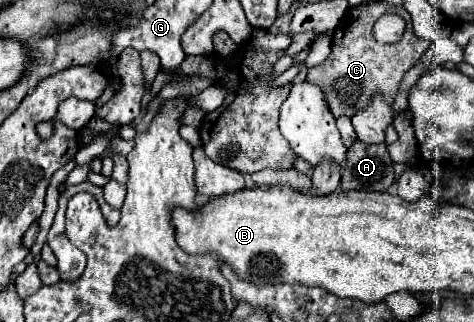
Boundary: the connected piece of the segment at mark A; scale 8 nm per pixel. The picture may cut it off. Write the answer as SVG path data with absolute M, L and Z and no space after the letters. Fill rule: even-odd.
M354 140L354 144L346 150L346 164L342 168L342 190L368 190L368 192L384 192L394 184L394 160L388 154L386 144L362 144Z

